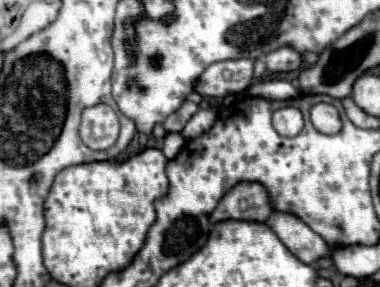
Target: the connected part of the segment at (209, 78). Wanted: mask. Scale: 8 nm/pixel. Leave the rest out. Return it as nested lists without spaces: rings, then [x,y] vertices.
[[[250,59],[212,63],[196,81],[196,93],[202,97],[226,97],[226,93],[242,93],[252,85]]]

